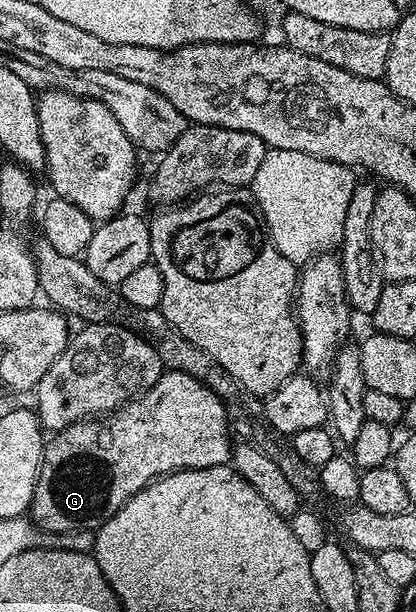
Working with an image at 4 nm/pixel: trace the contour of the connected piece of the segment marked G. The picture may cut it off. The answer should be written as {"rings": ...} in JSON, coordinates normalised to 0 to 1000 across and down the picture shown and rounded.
{"rings":[[[399,603],[370,631],[288,670],[171,693],[111,721],[75,845],[123,869],[228,869],[373,783],[423,768],[543,760],[563,730],[550,716],[550,681],[526,647],[438,605]]]}

